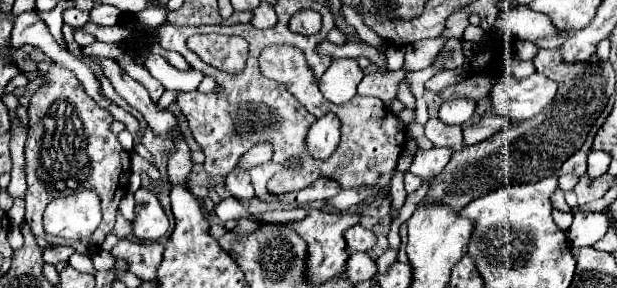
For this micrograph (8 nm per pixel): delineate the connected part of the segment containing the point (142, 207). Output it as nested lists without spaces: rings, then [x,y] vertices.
[[[139,188],[135,192],[135,220],[133,220],[133,234],[141,240],[155,242],[169,232],[169,220],[157,200],[157,196],[147,190]]]

